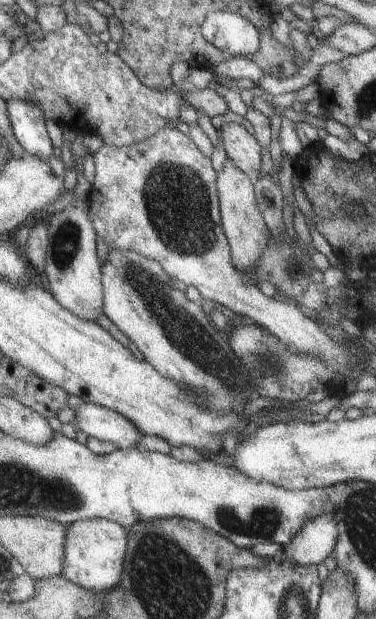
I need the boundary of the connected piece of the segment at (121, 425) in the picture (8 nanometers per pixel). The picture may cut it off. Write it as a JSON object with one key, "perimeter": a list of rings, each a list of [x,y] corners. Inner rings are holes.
{"perimeter":[[[82,402],[75,410],[72,424],[88,437],[111,442],[117,449],[137,447],[141,440],[142,434],[137,426],[114,410],[89,402]]]}

